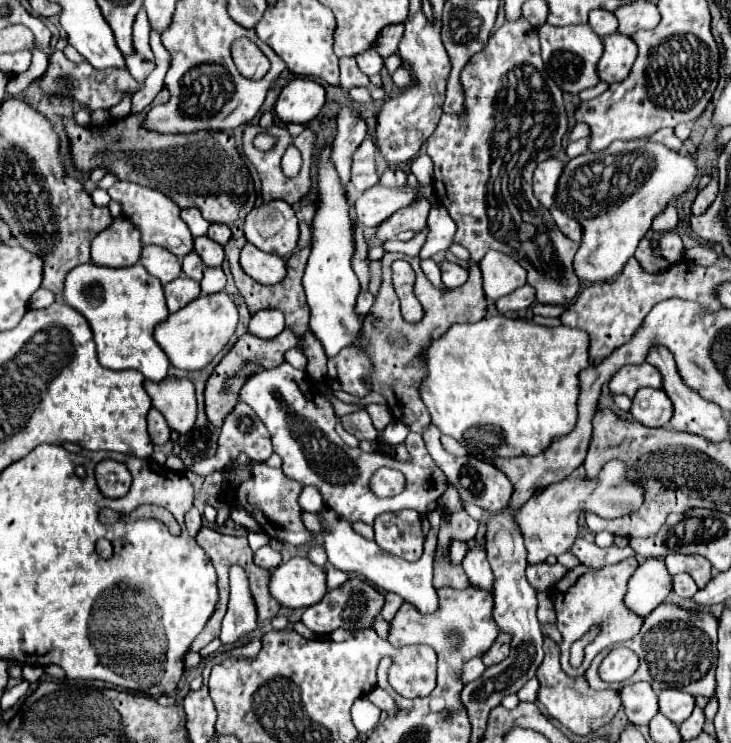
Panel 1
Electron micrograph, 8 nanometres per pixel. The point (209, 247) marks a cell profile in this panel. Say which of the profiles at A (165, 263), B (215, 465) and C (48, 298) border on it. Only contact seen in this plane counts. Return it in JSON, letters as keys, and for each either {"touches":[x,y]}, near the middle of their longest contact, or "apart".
{"A":"apart","B":"apart","C":"apart"}

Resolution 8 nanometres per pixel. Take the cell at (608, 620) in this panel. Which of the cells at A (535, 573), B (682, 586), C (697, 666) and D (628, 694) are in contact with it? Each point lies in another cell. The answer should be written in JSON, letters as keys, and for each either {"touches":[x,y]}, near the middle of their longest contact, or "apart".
{"A":{"touches":[559,581]},"B":"apart","C":{"touches":[637,633]},"D":"apart"}

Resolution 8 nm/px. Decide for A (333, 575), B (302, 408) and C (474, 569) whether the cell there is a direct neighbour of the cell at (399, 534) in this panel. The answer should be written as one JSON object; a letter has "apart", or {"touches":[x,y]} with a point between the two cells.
{"A":"apart","B":{"touches":[398,510]},"C":"apart"}

